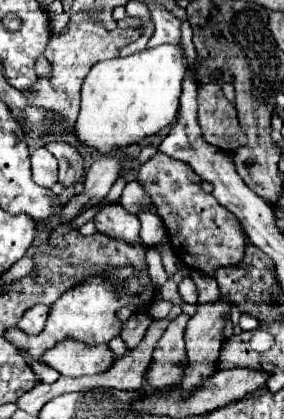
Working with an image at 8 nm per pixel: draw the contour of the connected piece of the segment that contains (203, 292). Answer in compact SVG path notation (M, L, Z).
M192 270L190 272L196 288L198 288L198 304L210 304L214 300L220 298L220 292L218 292L218 284L212 276L204 276L200 274L198 270Z

